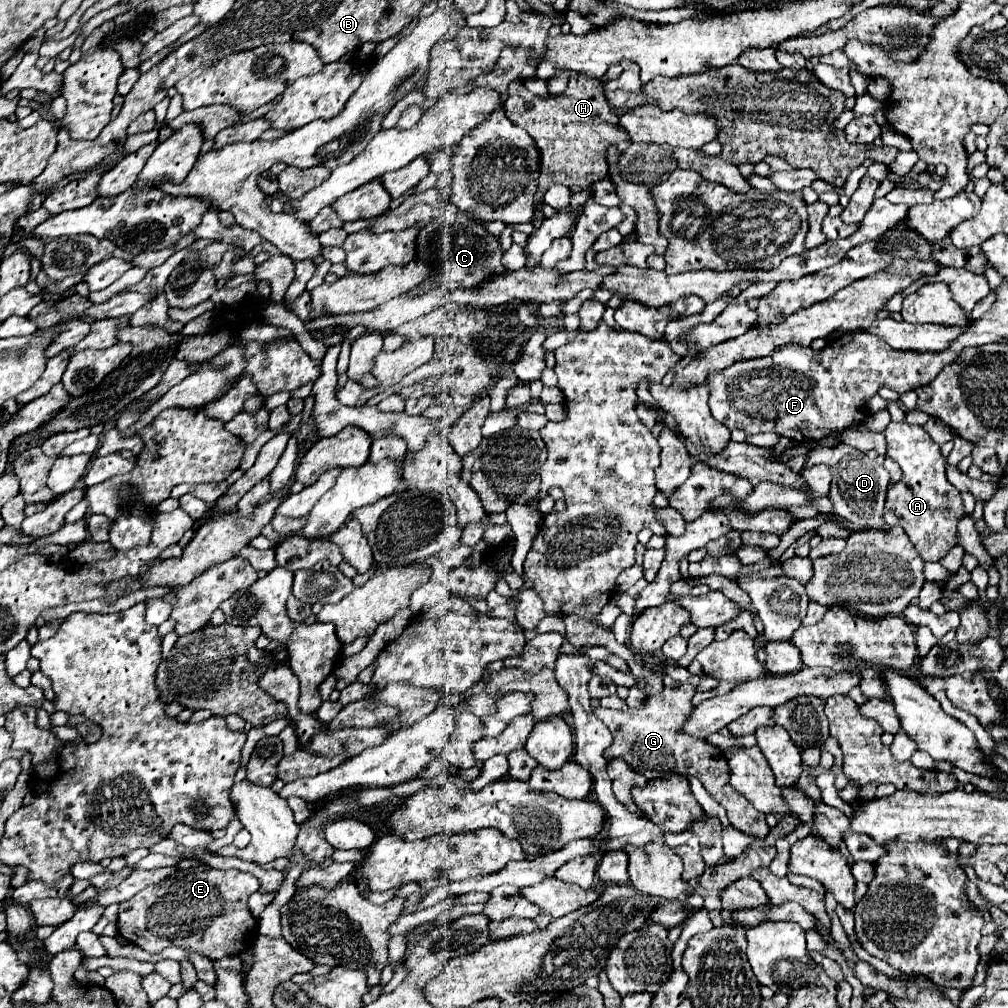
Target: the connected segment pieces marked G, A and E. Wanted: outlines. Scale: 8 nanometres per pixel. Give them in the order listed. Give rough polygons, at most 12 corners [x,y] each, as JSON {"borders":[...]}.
{"borders":[[[701,675],[639,709],[593,713],[613,733],[605,759],[649,781],[693,775],[747,835],[765,815],[729,783],[725,755],[681,733]],[[891,421],[887,455],[901,491],[885,521],[923,557],[957,545],[965,517],[939,445],[919,425]],[[185,869],[119,903],[119,935],[211,961],[257,939],[259,879]]]}

